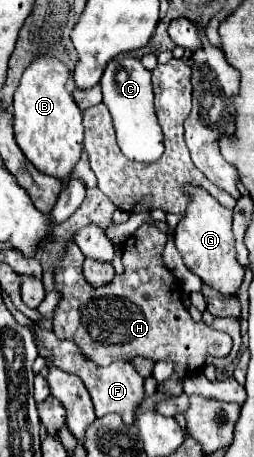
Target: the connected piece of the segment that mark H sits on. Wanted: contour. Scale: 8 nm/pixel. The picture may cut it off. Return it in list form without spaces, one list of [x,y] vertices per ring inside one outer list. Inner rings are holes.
[[[153,223],[141,225],[127,239],[123,251],[125,271],[121,275],[115,275],[113,281],[103,287],[93,287],[85,281],[85,275],[81,273],[85,255],[73,241],[69,241],[65,247],[65,255],[61,257],[61,263],[55,269],[55,289],[63,293],[63,299],[59,301],[53,315],[53,333],[59,339],[73,339],[81,349],[81,353],[95,365],[109,365],[113,361],[131,361],[137,355],[149,357],[153,361],[161,359],[175,361],[177,363],[175,377],[159,385],[159,391],[181,395],[183,377],[203,367],[207,355],[213,357],[229,355],[233,341],[223,331],[209,327],[203,319],[193,321],[189,311],[185,311],[181,303],[181,287],[161,261],[165,239],[167,235]],[[71,299],[77,299],[81,307],[73,309],[69,303]]]

